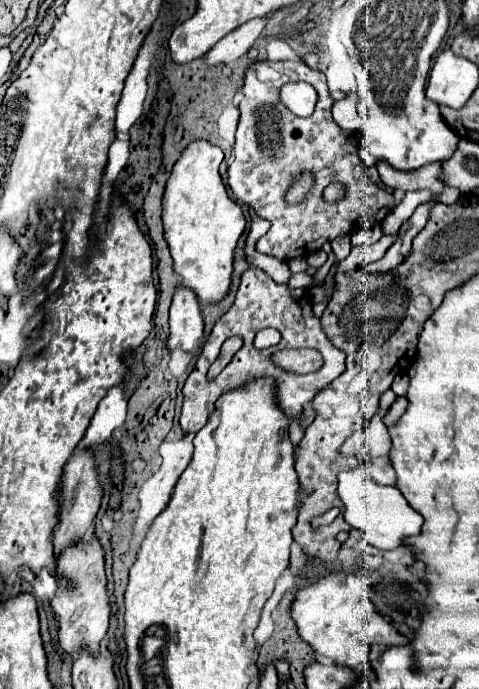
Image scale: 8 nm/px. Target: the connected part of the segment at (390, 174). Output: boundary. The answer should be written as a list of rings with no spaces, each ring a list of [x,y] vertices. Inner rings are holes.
[[[378,162],[376,168],[378,168],[382,182],[392,182],[394,188],[430,188],[432,192],[440,192],[444,188],[444,184],[438,180],[438,174],[442,172],[440,162],[426,164],[414,172],[394,170],[386,166],[384,162]]]

